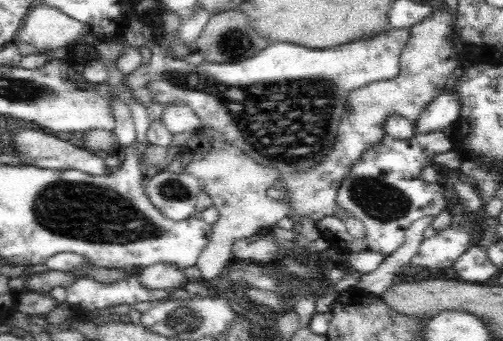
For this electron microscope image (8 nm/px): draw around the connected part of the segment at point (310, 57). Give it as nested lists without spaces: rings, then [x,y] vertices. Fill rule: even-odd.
[[[408,29],[370,31],[367,35],[335,47],[309,49],[293,43],[277,43],[237,63],[203,61],[195,65],[171,59],[160,47],[151,47],[152,60],[148,64],[141,64],[131,75],[125,75],[125,84],[143,102],[143,106],[149,105],[152,95],[163,107],[174,99],[185,102],[200,119],[200,124],[213,127],[227,145],[249,155],[261,167],[272,169],[278,175],[297,175],[311,171],[329,157],[347,109],[349,95],[354,89],[395,79],[401,73],[400,52],[408,39]]]

